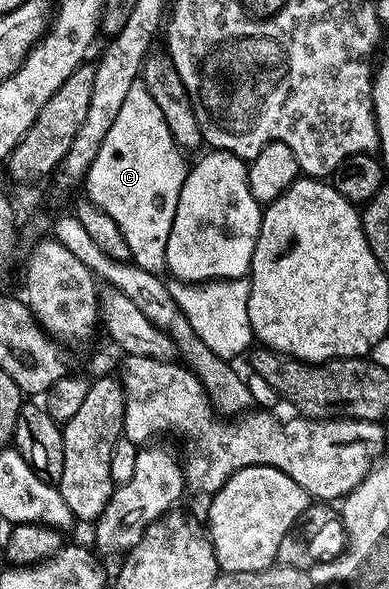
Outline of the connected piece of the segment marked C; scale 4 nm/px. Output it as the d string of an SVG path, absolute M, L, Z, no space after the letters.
M141 83L129 87L125 103L121 103L121 111L89 167L85 186L90 201L121 227L132 260L145 271L162 274L167 269L167 244L189 168L183 157L184 150L175 142L153 95Z

